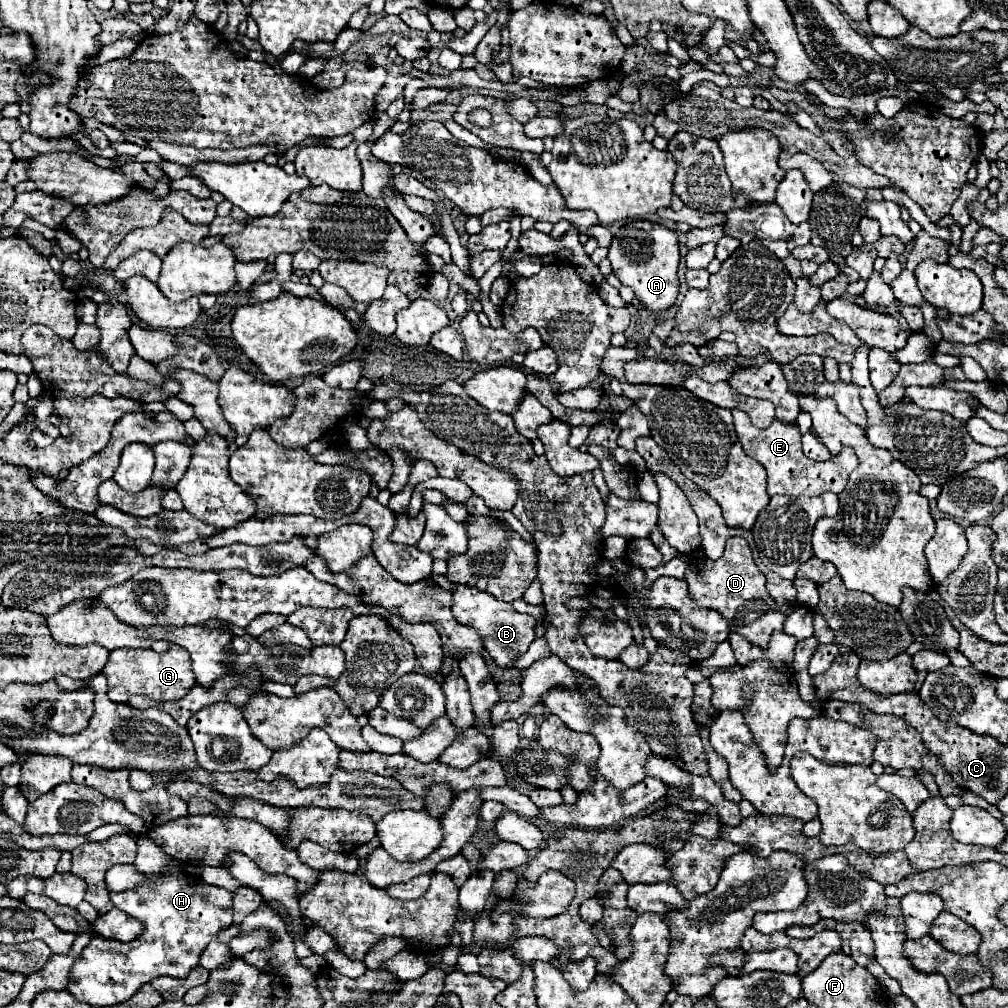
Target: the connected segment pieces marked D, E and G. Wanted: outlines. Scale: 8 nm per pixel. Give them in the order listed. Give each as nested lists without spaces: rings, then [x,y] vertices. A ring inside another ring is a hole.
[[[732,536],[726,540],[726,550],[720,556],[720,560],[700,558],[692,562],[684,574],[684,580],[688,582],[690,594],[694,600],[700,602],[702,608],[710,608],[720,612],[728,624],[730,630],[744,636],[752,644],[766,646],[770,640],[770,634],[776,630],[782,630],[784,614],[776,608],[774,600],[766,592],[766,578],[758,570],[750,546],[744,538]]]
[[[736,408],[732,410],[732,416],[734,416],[734,428],[738,430],[738,440],[744,452],[750,458],[758,460],[768,472],[768,496],[776,496],[776,494],[820,496],[824,492],[840,494],[848,482],[848,476],[859,465],[858,457],[849,447],[826,462],[814,462],[806,458],[800,448],[800,430],[798,430],[798,424],[794,422],[786,424],[782,420],[774,420],[768,428],[760,430],[750,422],[746,412]]]
[[[172,644],[162,654],[154,652],[152,648],[146,648],[146,650],[134,650],[134,648],[112,650],[102,674],[108,680],[108,698],[112,702],[128,702],[130,696],[134,696],[134,694],[144,694],[144,696],[150,696],[158,702],[176,700],[176,698],[188,694],[192,684],[196,684],[196,678],[192,676],[192,668],[190,668],[190,656],[178,644]]]

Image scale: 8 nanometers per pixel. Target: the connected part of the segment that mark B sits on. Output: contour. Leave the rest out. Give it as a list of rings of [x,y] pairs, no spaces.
[[[458,584],[454,590],[454,600],[452,600],[452,614],[460,624],[476,628],[482,638],[488,656],[498,664],[498,666],[512,666],[512,660],[520,654],[524,654],[530,646],[530,642],[536,638],[534,636],[534,626],[536,620],[530,614],[520,614],[512,608],[508,602],[500,602],[488,592],[480,592],[478,588],[470,588],[464,584]]]

